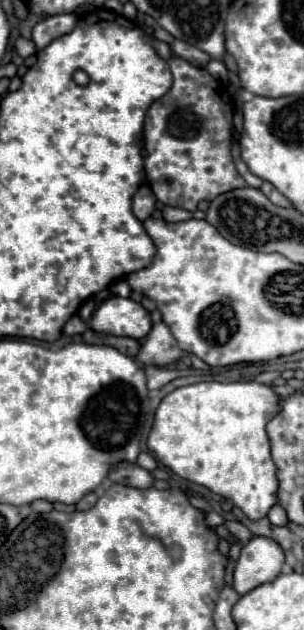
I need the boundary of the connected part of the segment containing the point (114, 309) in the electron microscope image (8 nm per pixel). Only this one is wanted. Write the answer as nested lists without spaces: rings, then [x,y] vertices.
[[[109,297],[93,313],[89,327],[99,335],[121,335],[143,339],[151,331],[149,313],[133,299]]]

